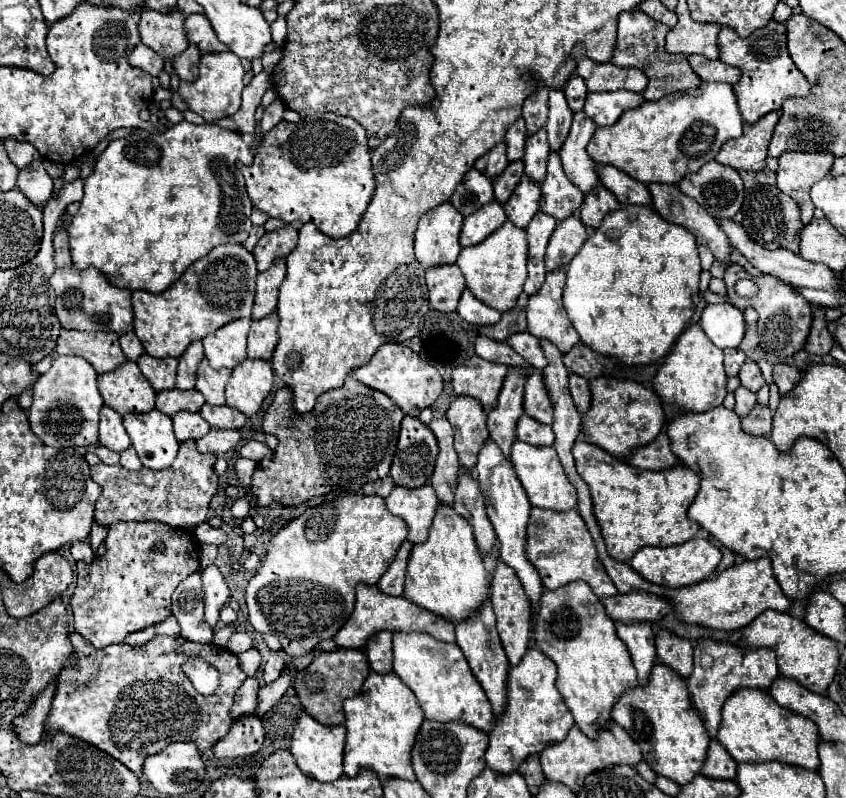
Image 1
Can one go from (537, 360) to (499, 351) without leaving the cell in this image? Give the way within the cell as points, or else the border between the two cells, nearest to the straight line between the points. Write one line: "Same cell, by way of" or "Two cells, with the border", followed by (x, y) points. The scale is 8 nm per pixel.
Two cells, with the border (507, 341), (507, 344), (528, 362), (529, 368)

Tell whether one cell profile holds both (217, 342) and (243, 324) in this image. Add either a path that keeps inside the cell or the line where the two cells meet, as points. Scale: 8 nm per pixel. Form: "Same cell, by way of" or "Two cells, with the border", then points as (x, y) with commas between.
Same cell, by way of (229, 332)

